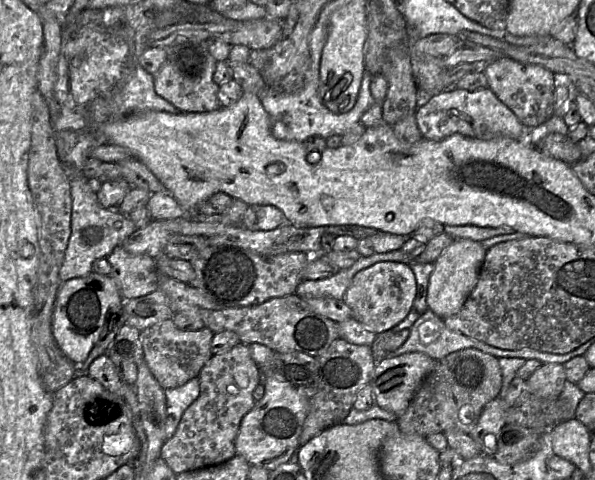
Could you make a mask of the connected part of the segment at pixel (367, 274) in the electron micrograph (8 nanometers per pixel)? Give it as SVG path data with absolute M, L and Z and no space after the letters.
M394 261L378 262L359 271L343 298L352 318L367 326L375 334L391 330L413 309L416 278L410 265Z

